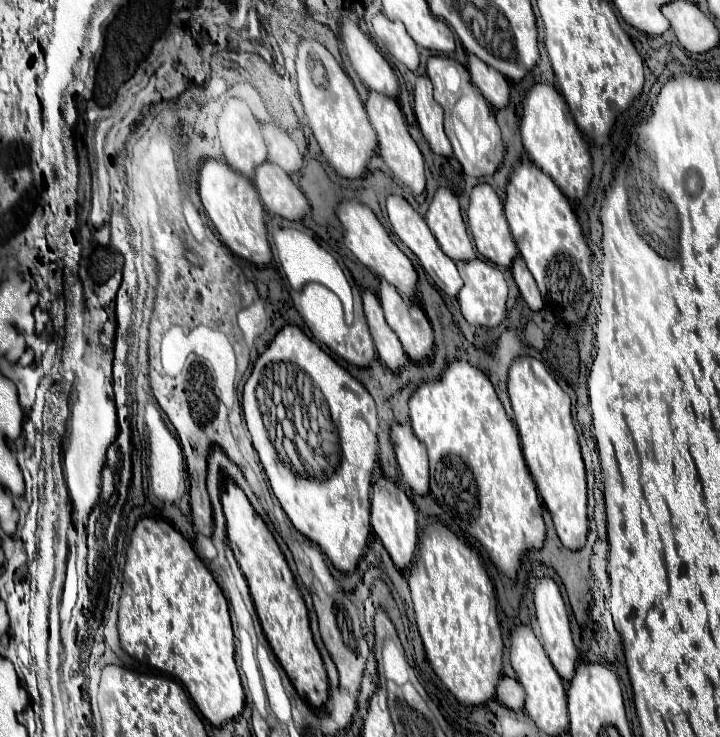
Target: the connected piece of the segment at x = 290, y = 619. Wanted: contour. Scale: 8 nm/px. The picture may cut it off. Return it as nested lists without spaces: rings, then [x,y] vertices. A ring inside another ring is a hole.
[[[235,480],[227,482],[227,486],[221,494],[221,504],[223,504],[225,520],[227,520],[227,538],[229,538],[231,550],[247,578],[263,632],[265,632],[277,660],[281,662],[287,676],[291,678],[295,690],[299,692],[299,696],[303,696],[303,700],[309,706],[321,708],[329,698],[329,680],[327,680],[327,672],[323,666],[323,658],[313,642],[307,606],[305,606],[301,592],[297,588],[297,582],[287,566],[287,560],[279,548],[279,544],[275,542],[273,534],[269,532],[267,524],[255,512],[249,498],[235,484]],[[325,686],[327,686],[327,692],[325,692]]]

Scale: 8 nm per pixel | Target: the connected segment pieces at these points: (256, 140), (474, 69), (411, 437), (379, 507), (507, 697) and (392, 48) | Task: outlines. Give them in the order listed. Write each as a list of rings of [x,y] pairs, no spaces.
[[[233,100],[221,112],[217,126],[227,164],[247,178],[253,178],[255,166],[267,158],[267,148],[261,136],[261,124],[249,106],[243,100]]]
[[[469,54],[467,68],[471,74],[471,82],[481,90],[481,94],[493,108],[499,110],[509,104],[509,82],[501,72],[487,66],[475,54]]]
[[[395,422],[391,428],[391,442],[395,446],[401,478],[415,494],[429,494],[429,456],[427,448],[419,444],[413,428]]]
[[[377,476],[373,482],[371,526],[373,526],[375,536],[383,542],[383,546],[391,554],[395,566],[399,570],[405,570],[415,556],[415,548],[417,548],[417,540],[419,540],[419,536],[417,536],[417,510],[415,510],[413,502],[409,500],[409,496],[391,478]]]
[[[501,676],[499,684],[497,684],[497,700],[511,708],[511,710],[521,710],[523,708],[523,686],[515,680],[515,678],[509,678],[509,676]]]
[[[379,12],[373,16],[373,30],[377,34],[377,40],[383,42],[383,46],[389,50],[391,56],[395,56],[399,62],[403,62],[409,70],[417,70],[417,66],[419,66],[417,44],[407,34],[403,22],[399,22],[399,20],[393,22],[385,14]]]

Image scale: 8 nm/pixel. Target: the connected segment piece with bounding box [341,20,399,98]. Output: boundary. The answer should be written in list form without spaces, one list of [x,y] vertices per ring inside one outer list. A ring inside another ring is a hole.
[[[345,20],[341,24],[341,38],[361,82],[373,92],[395,98],[399,94],[399,80],[395,76],[395,70],[379,54],[375,42],[359,28],[359,24],[353,20]]]

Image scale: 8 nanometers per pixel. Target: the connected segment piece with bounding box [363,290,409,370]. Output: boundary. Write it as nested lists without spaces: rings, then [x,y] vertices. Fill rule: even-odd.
[[[365,290],[363,292],[363,306],[365,306],[367,324],[369,324],[371,336],[375,340],[379,360],[391,370],[401,370],[409,358],[403,352],[403,346],[399,344],[399,338],[395,336],[395,332],[389,328],[377,294],[371,290]]]

